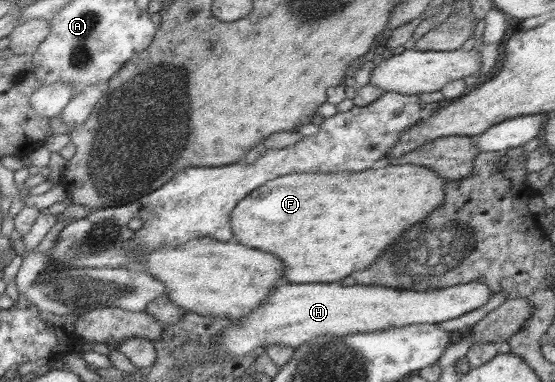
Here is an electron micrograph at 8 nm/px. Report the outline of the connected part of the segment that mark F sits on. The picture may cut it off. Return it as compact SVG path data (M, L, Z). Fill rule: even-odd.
M388 164L381 168L375 166L375 169L367 169L367 171L361 171L361 173L335 173L335 175L331 175L331 173L305 173L304 171L301 173L290 173L289 175L283 175L273 178L271 181L266 181L263 185L257 187L257 189L253 189L253 192L250 192L245 198L241 199L229 215L230 229L233 238L239 241L237 244L247 245L247 247L261 249L261 251L277 255L283 261L283 265L285 265L285 279L289 283L331 283L331 281L339 281L339 279L351 275L353 271L361 271L361 269L367 269L369 265L373 265L373 261L377 259L377 255L383 253L391 243L395 243L395 239L399 239L401 233L407 227L423 221L425 215L429 215L431 211L441 208L445 182L432 169L413 164Z

